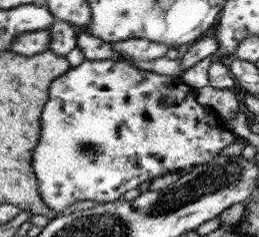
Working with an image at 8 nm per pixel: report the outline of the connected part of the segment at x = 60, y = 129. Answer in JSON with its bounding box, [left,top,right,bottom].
[32,59,235,214]

